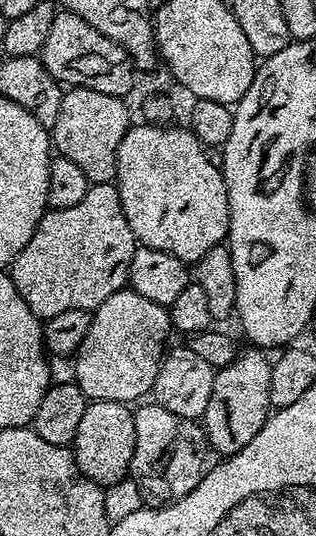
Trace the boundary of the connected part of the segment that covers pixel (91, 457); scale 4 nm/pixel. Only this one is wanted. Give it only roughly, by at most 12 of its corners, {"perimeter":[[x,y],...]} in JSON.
{"perimeter":[[88,402],[75,464],[106,489],[128,478],[135,414],[126,403]]}

